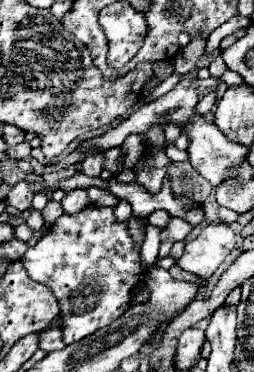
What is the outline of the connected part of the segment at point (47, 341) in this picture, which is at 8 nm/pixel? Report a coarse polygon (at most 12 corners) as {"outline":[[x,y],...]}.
{"outline":[[52,326],[40,336],[44,352],[62,350],[62,328]]}

